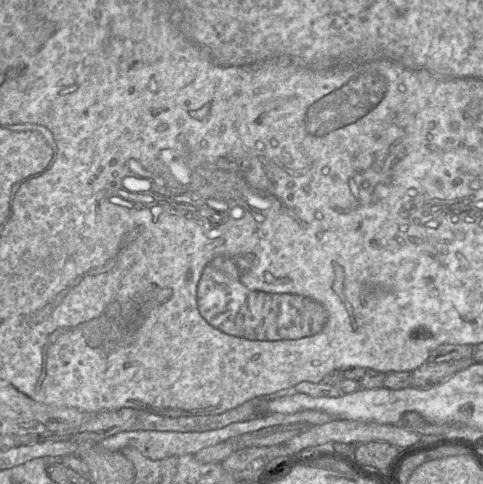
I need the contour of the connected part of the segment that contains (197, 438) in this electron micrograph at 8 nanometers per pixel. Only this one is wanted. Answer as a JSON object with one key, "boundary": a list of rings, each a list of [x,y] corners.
{"boundary":[[[304,410],[294,414],[282,414],[282,413],[268,413],[263,417],[256,419],[236,422],[229,424],[228,426],[203,432],[178,432],[178,431],[147,431],[147,430],[134,430],[123,431],[113,436],[110,436],[100,442],[101,448],[105,448],[110,451],[122,451],[125,447],[132,446],[139,450],[145,457],[152,460],[161,460],[172,456],[181,456],[184,454],[195,454],[201,449],[209,446],[214,446],[219,443],[225,442],[236,436],[257,431],[259,429],[274,426],[274,425],[288,425],[294,423],[307,423],[309,425],[322,425],[332,420],[339,419],[334,418],[330,414],[316,410]]]}

